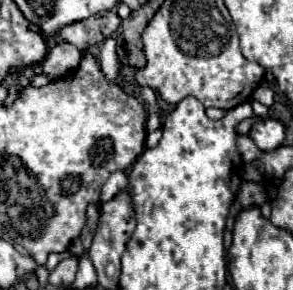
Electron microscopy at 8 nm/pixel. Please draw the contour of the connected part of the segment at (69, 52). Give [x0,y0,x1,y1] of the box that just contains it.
[41,43,81,79]

